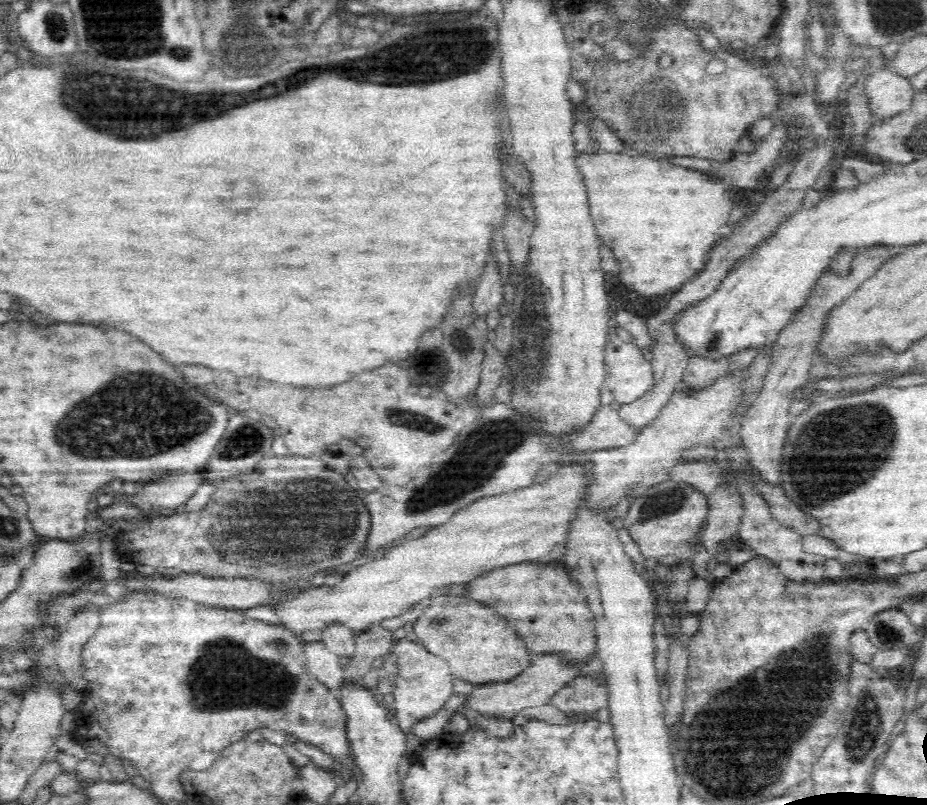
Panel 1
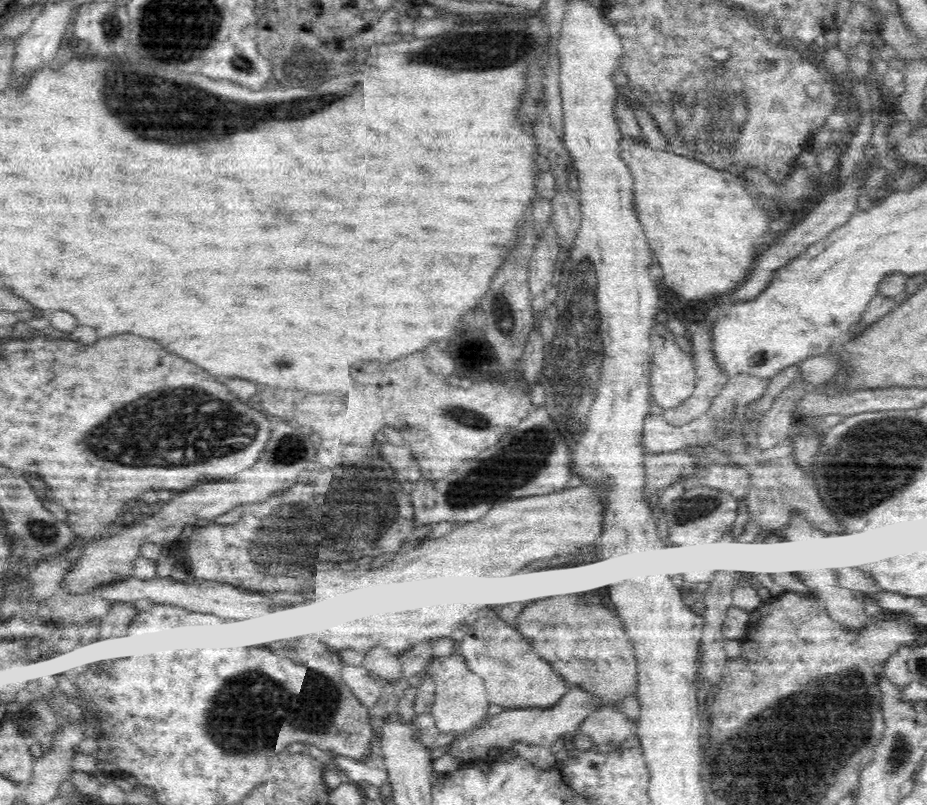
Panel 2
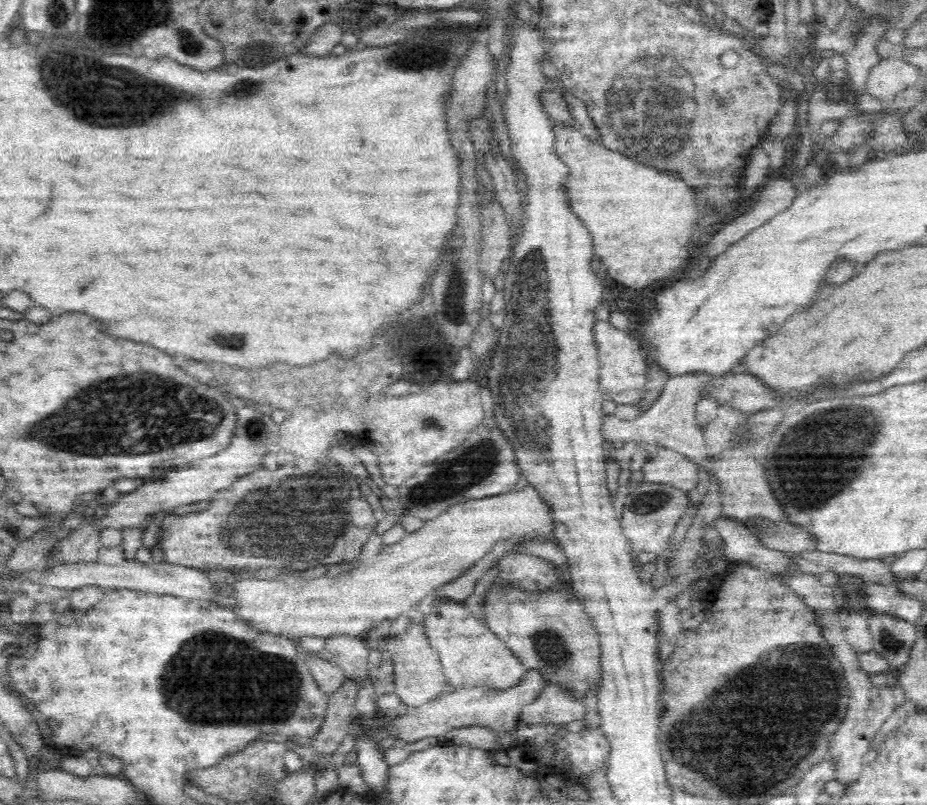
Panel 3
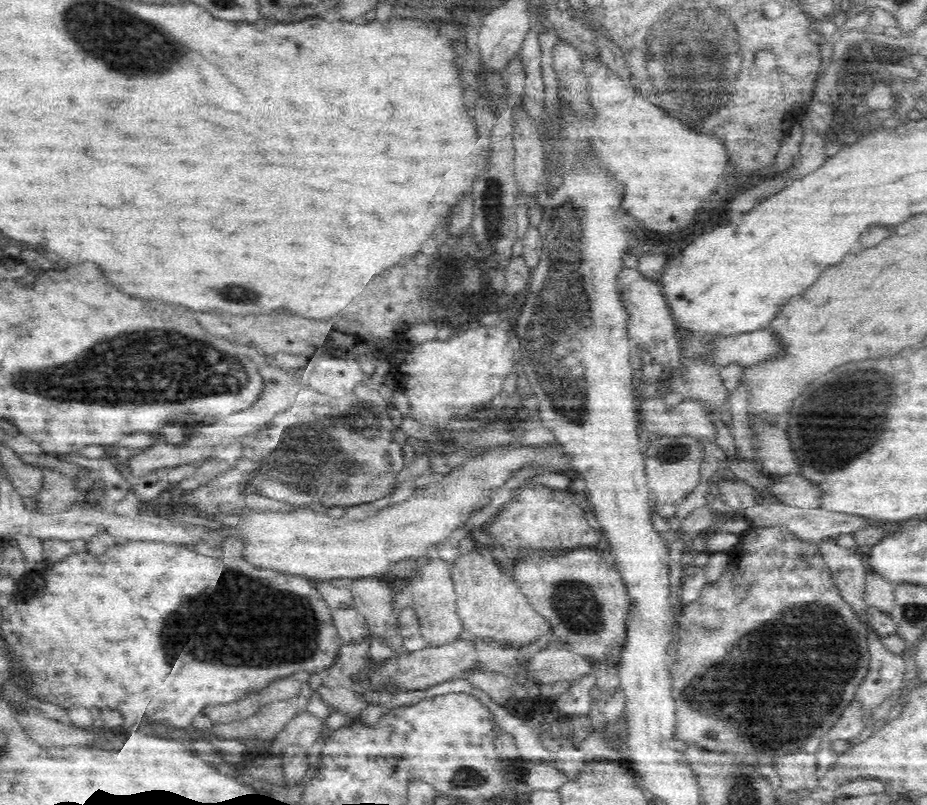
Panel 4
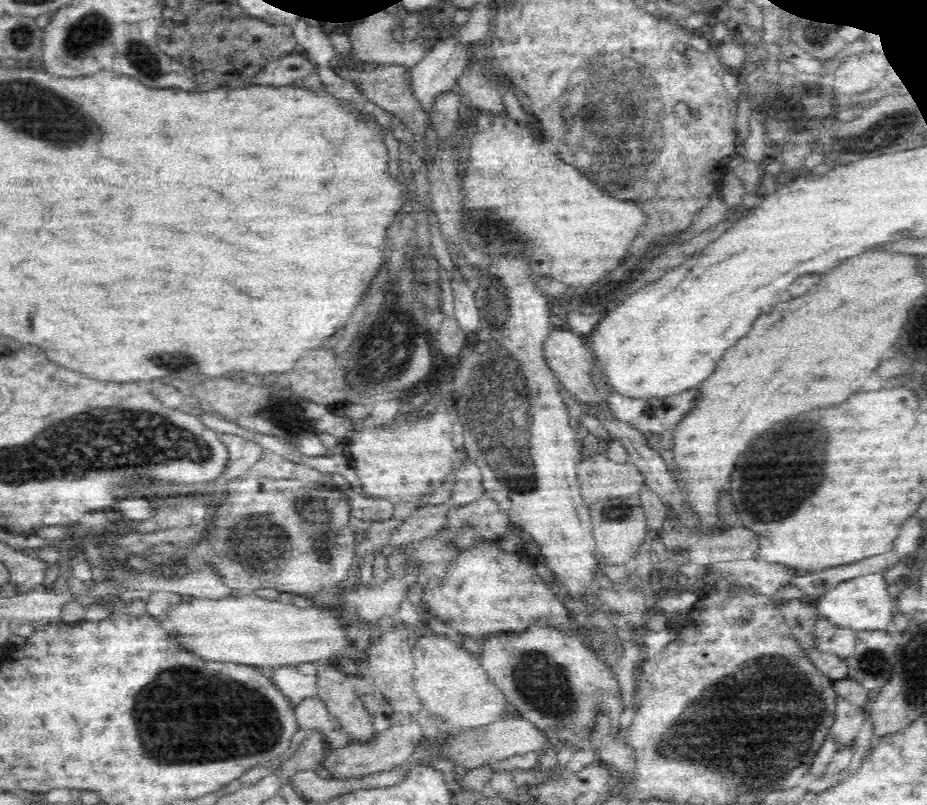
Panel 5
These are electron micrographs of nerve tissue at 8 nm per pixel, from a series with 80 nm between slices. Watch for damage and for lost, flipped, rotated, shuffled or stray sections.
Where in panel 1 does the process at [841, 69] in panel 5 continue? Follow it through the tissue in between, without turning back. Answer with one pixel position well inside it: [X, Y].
[888, 93]

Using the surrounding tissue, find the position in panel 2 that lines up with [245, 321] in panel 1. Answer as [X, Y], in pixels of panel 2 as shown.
[288, 337]

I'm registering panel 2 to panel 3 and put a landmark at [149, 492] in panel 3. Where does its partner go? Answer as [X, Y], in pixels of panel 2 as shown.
[185, 502]

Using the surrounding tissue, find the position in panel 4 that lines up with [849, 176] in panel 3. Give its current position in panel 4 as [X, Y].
[890, 138]

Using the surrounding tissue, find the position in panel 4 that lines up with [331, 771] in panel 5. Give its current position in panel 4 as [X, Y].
[363, 687]

